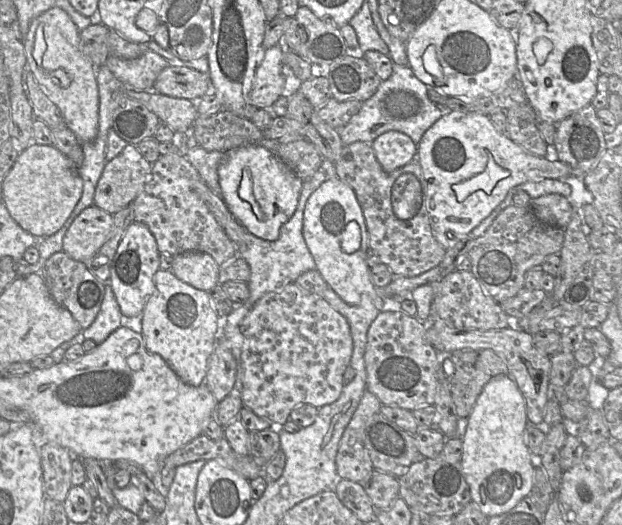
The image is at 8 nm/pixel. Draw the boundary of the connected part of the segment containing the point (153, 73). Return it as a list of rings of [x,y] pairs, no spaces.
[[[146,49],[135,59],[110,55],[105,65],[125,86],[139,91],[153,91],[159,74],[170,64],[163,57]]]

